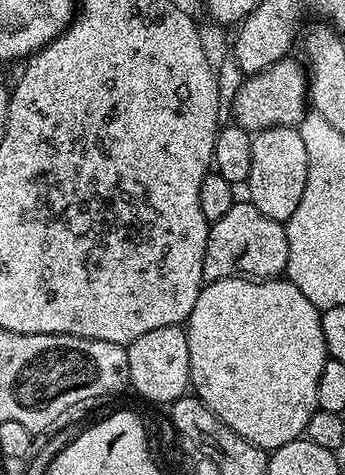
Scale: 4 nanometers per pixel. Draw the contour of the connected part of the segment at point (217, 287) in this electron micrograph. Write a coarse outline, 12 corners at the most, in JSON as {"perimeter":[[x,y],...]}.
{"perimeter":[[291,282],[205,283],[193,393],[273,452],[305,435],[328,355]]}

